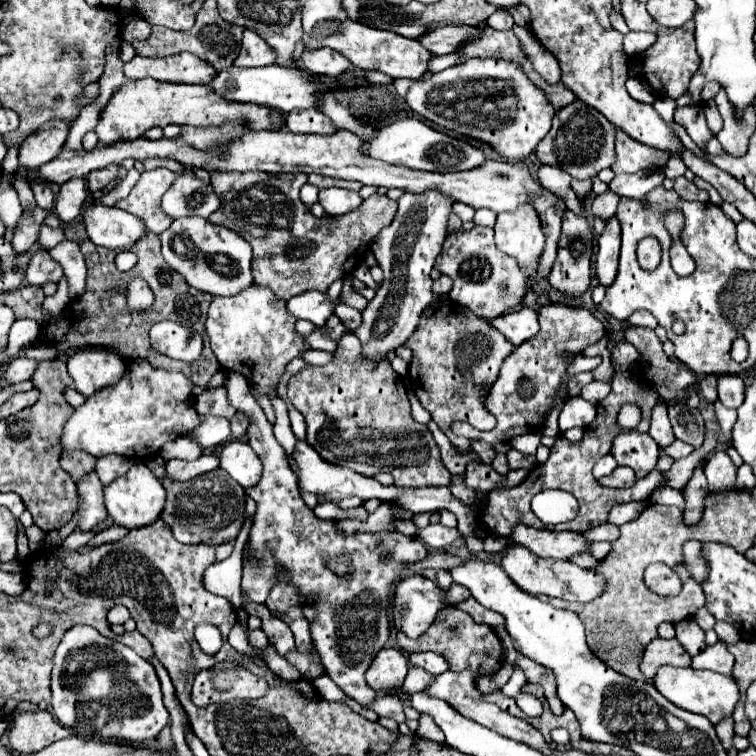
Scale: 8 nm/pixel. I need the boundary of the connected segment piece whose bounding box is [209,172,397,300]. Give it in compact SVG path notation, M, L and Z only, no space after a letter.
M215 172L211 174L213 192L221 200L221 208L209 216L213 224L227 226L243 236L253 248L255 282L273 290L279 300L303 294L307 290L325 292L335 280L351 272L371 246L381 228L393 222L397 202L387 196L373 194L369 208L357 208L343 216L327 216L317 220L299 200L305 176L269 176L265 172Z

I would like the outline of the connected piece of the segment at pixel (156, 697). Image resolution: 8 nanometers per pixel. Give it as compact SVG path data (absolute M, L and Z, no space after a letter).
M73 626L65 632L51 662L53 716L71 732L89 728L101 740L141 744L155 738L167 726L169 712L163 706L155 668L125 644L103 638L95 628Z

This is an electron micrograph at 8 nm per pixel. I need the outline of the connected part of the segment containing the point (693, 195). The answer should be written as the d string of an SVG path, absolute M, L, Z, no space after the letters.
M675 178L675 192L683 200L697 200L697 202L709 202L709 194L701 188L697 188L693 182L687 178Z

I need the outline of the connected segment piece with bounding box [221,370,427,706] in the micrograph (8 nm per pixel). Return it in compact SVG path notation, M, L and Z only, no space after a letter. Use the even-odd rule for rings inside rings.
M221 372L225 376L223 386L227 390L229 404L249 416L247 442L263 462L263 476L259 484L247 490L247 494L257 502L257 512L253 516L245 546L247 558L243 560L241 588L253 602L261 604L279 584L279 574L289 576L289 582L303 594L305 604L315 610L311 638L329 678L349 698L365 706L377 698L377 692L373 692L365 682L365 672L389 638L387 610L393 586L411 562L419 562L427 556L427 548L415 536L399 532L345 534L337 528L337 520L317 518L305 506L297 490L297 476L273 434L273 424L255 402L249 382L237 372ZM343 556L349 562L349 572L345 576L337 576L327 562Z

